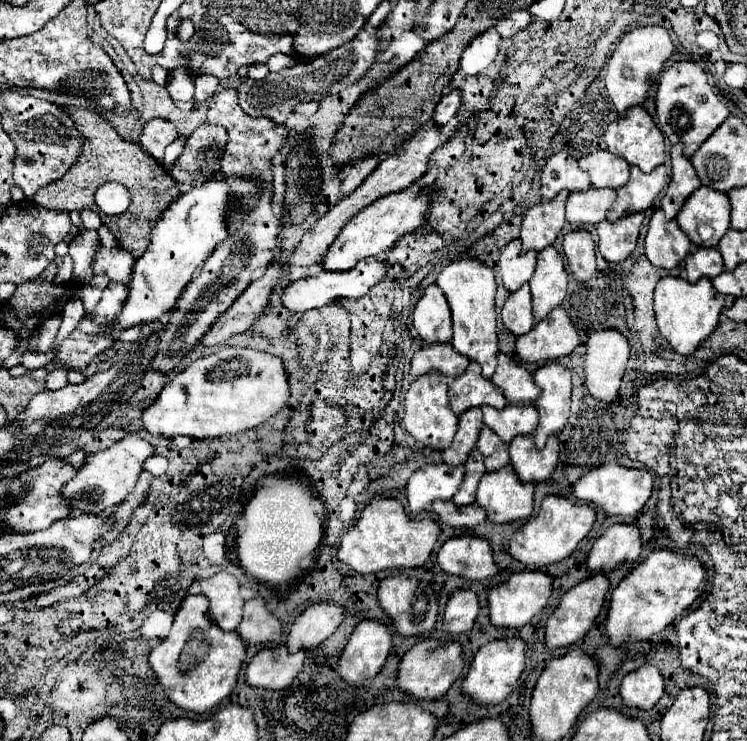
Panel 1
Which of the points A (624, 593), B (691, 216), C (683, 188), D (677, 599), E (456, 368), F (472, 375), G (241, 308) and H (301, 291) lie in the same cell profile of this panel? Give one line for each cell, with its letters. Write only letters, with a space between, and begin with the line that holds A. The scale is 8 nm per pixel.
A D
B
C
E
F
G
H

